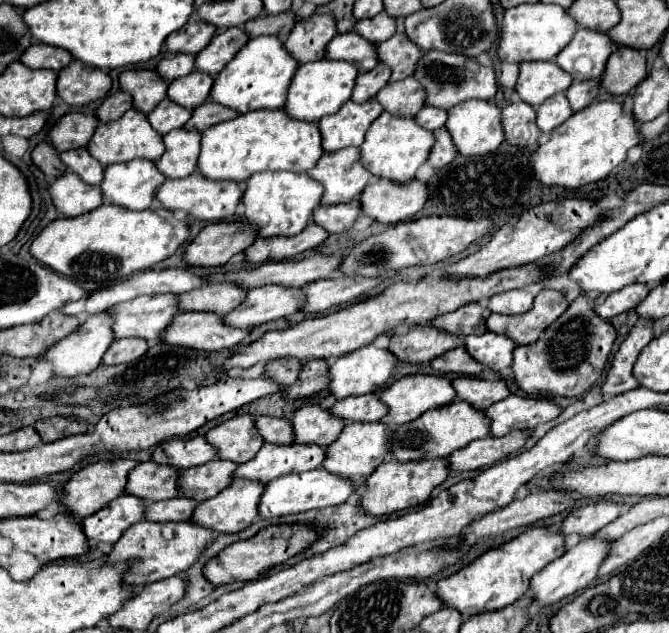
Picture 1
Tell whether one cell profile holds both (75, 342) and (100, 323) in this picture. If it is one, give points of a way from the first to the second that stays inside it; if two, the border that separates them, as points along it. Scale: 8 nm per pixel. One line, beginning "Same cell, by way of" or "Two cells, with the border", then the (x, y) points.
Same cell, by way of (96, 331)

